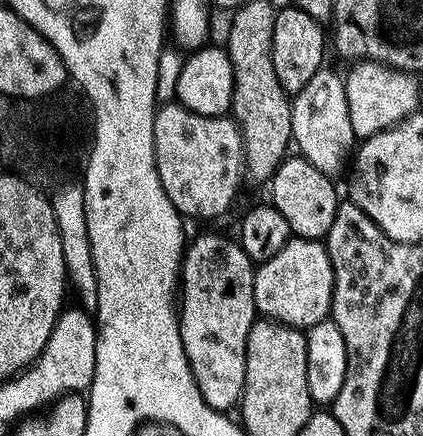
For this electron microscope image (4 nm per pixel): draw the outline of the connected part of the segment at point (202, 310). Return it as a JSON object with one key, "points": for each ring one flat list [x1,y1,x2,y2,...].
{"points":[[217,233,192,238,183,254,179,274,183,289,185,285,185,294,179,297,183,351,193,368,195,383,212,409,236,410,244,391,248,332,259,317,253,298,254,268,255,263,234,238,232,241]]}

